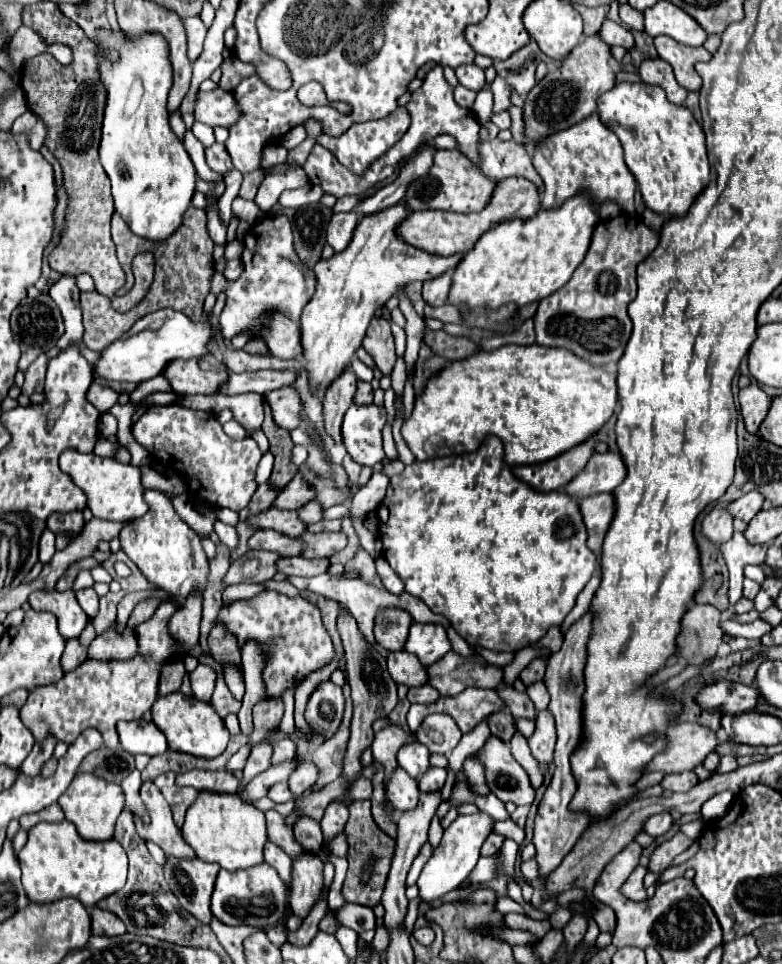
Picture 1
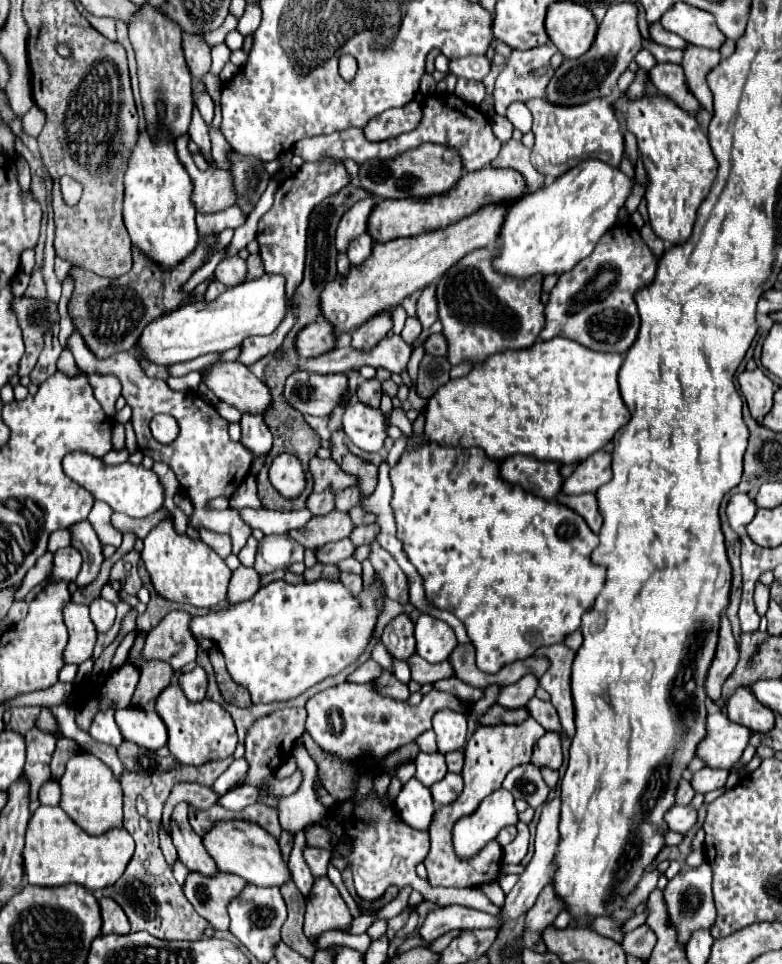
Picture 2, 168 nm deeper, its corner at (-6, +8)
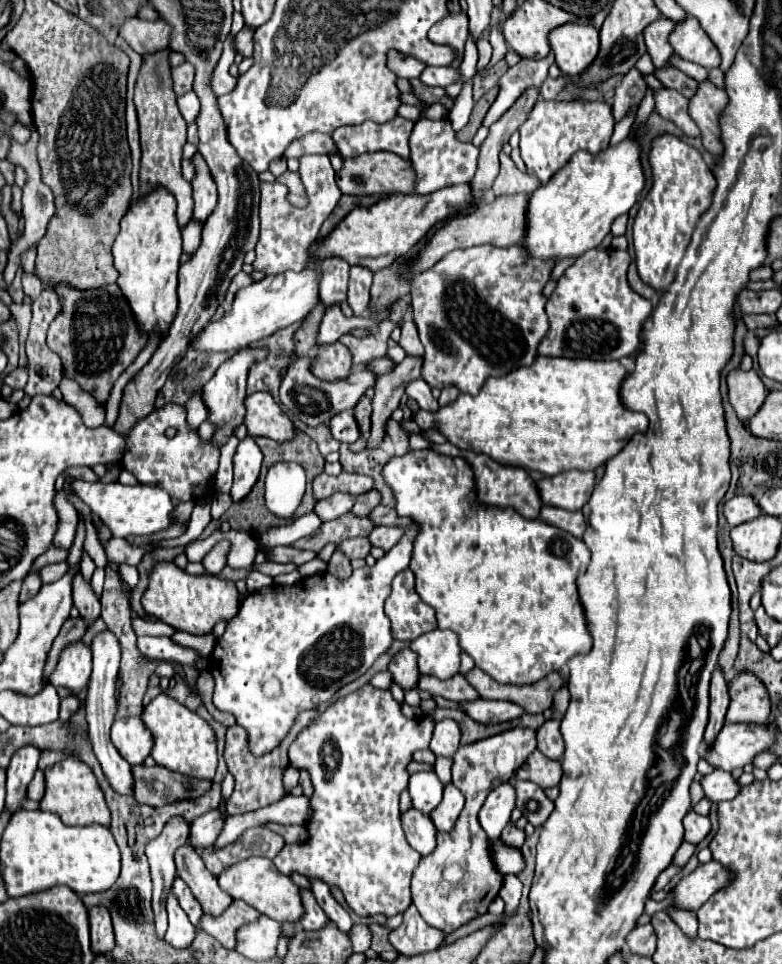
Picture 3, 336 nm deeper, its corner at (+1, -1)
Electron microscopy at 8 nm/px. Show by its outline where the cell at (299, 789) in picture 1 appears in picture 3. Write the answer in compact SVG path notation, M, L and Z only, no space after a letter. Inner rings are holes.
M309 710L309 712L303 712L301 716L297 717L293 730L285 736L285 740L273 750L273 754L265 754L265 756L255 757L251 756L249 748L247 748L247 740L245 740L245 730L241 726L231 726L227 730L227 736L225 736L225 750L223 750L223 758L227 762L227 770L229 774L233 774L235 778L235 792L231 796L231 800L227 802L227 814L233 816L233 814L245 814L245 812L253 812L253 810L259 810L261 806L269 806L273 802L279 802L283 798L283 784L281 784L281 778L283 778L283 772L289 766L288 749L297 734L301 732L307 726L313 724L315 720L319 718L319 712L317 710Z

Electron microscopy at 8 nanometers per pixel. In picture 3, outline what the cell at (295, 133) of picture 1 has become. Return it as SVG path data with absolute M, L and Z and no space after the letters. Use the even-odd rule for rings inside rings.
M391 118L389 122L363 122L357 126L341 126L335 130L335 142L343 158L353 158L365 152L389 150L409 160L409 134L413 122L405 118Z

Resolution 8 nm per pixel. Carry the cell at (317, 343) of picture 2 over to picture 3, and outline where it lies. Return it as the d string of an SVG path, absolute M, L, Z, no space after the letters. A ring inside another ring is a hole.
M329 344L329 346L321 346L317 352L317 358L313 360L313 374L319 380L325 382L335 382L341 378L347 378L351 372L351 352L341 344Z

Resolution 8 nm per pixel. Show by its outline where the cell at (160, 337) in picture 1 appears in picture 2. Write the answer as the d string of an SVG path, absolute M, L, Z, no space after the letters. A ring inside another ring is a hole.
M262 275L260 279L236 285L226 289L214 301L202 301L178 307L166 315L160 315L152 325L144 329L136 351L142 359L154 365L174 365L192 361L200 355L214 351L228 351L240 345L246 337L252 335L270 335L286 313L286 293L284 277L280 275Z

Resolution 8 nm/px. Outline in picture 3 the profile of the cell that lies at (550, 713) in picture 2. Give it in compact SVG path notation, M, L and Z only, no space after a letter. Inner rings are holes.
M547 720L539 730L537 730L537 740L539 740L539 750L551 758L551 760L561 760L563 758L563 738L559 732L559 720Z

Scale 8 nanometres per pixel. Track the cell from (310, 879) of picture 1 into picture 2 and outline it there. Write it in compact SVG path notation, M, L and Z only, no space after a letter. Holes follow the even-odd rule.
M316 877L312 885L312 897L306 897L306 937L312 939L328 929L346 929L350 921L350 909L332 881L328 877Z

